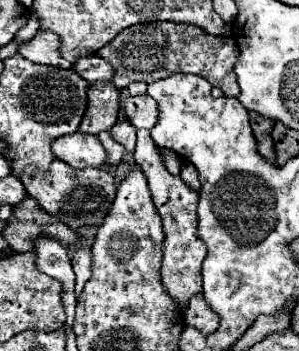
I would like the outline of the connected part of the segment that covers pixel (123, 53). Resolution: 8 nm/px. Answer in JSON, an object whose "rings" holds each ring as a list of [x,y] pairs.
{"rings":[[[153,21],[127,27],[113,41],[97,51],[107,63],[113,65],[115,75],[111,83],[117,89],[125,89],[133,81],[153,83],[173,73],[193,73],[205,77],[213,87],[219,87],[227,97],[239,95],[235,63],[241,55],[237,43],[231,37],[219,37],[205,33],[203,29],[187,23],[173,21]]]}

